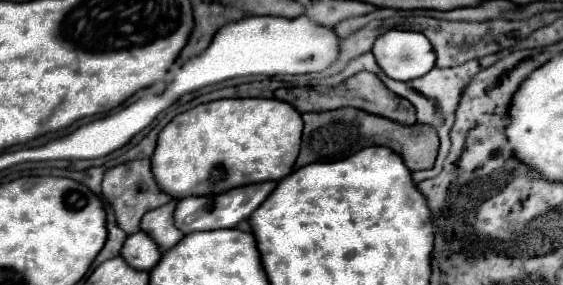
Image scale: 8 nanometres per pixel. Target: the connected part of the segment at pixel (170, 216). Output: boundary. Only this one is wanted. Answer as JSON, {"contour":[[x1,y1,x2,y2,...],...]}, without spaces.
{"contour":[[172,199,164,207,156,207,156,211,148,211,140,223,142,231,154,237,154,241,160,245,162,251,168,251,184,237,184,233,180,233,180,229,176,229,174,225,176,203,178,199]]}

